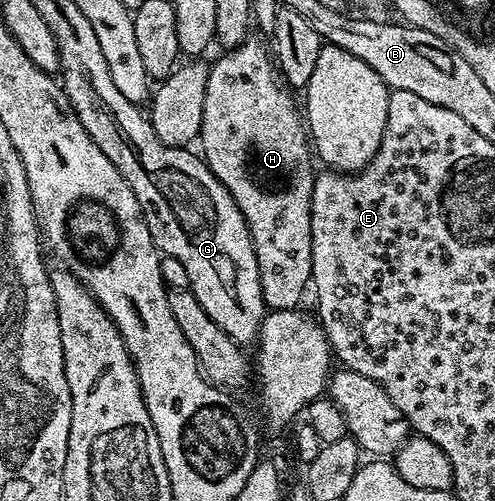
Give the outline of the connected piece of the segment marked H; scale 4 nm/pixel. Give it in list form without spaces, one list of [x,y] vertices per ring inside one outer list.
[[[249,36],[236,49],[221,55],[216,63],[208,66],[198,146],[201,146],[199,149],[210,172],[214,172],[216,179],[228,189],[248,225],[258,260],[265,307],[269,311],[294,310],[301,305],[304,289],[309,289],[312,280],[310,216],[318,170],[312,167],[314,150],[310,145],[310,135],[297,99],[296,102],[292,99],[293,91],[286,85],[265,43],[263,46],[255,36]]]

